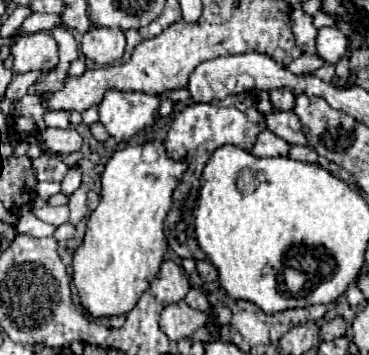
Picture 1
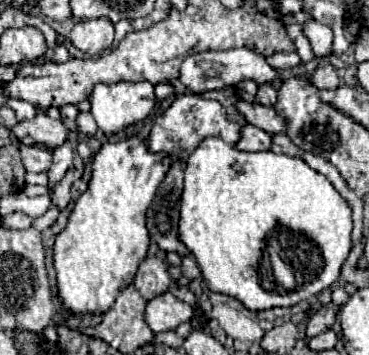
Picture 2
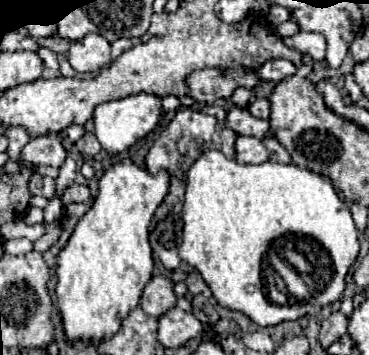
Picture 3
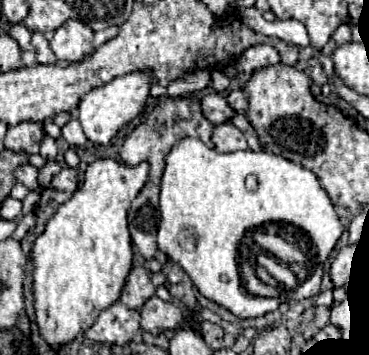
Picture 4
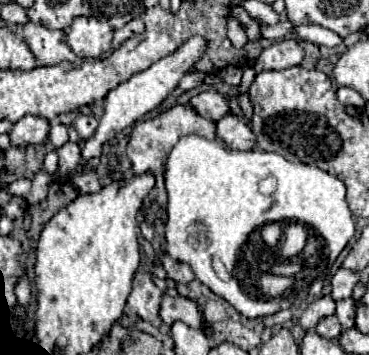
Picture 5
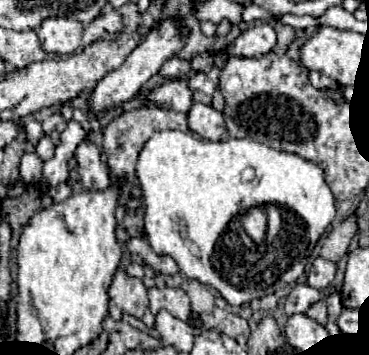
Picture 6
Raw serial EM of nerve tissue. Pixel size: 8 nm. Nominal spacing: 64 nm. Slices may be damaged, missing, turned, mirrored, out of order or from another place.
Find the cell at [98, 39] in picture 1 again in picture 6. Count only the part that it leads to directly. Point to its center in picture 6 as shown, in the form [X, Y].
[61, 36]

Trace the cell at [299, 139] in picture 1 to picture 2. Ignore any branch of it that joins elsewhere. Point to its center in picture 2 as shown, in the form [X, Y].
[266, 118]

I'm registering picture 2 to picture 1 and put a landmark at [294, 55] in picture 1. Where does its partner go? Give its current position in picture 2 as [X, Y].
[284, 50]

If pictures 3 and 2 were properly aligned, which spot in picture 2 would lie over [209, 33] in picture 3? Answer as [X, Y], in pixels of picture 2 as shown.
[212, 19]

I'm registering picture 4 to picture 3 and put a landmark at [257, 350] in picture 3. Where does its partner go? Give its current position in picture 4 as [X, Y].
[237, 339]

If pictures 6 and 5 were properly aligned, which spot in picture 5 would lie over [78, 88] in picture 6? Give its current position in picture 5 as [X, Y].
[105, 92]

